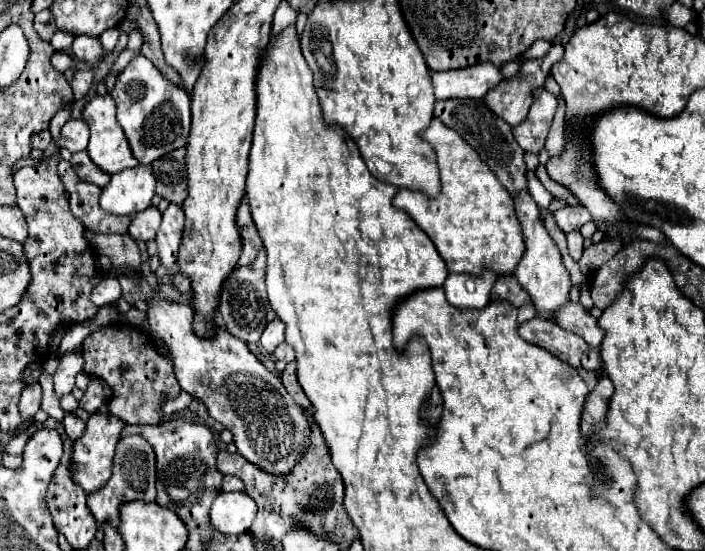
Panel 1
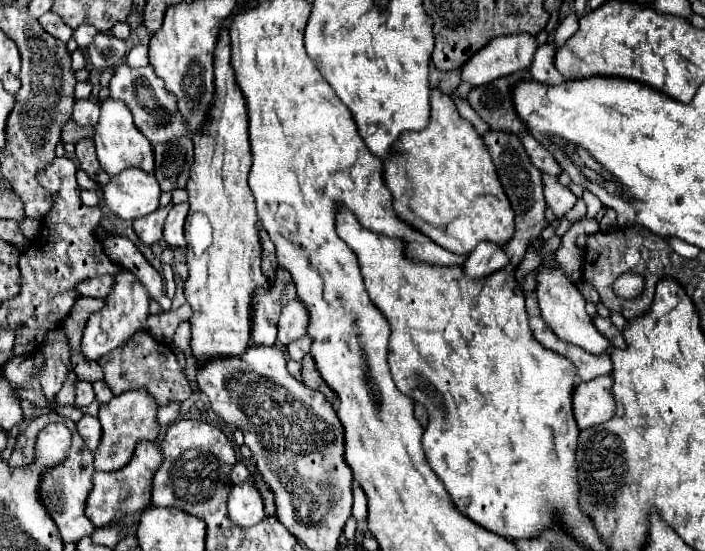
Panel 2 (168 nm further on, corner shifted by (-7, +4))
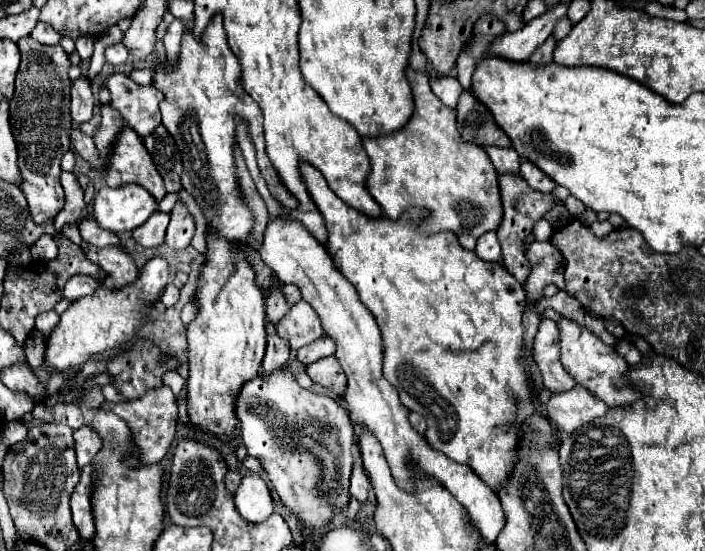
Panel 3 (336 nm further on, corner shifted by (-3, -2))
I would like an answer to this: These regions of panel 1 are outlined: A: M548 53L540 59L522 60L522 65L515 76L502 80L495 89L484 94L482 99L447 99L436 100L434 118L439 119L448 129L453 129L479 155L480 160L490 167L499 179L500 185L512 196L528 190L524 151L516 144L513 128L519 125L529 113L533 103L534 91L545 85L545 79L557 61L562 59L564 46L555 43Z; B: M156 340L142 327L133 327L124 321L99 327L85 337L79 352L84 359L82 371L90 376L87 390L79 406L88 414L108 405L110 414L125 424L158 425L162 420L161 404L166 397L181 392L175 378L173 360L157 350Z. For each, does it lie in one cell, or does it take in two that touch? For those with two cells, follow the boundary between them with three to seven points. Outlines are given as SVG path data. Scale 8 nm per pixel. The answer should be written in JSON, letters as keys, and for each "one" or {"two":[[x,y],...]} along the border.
{"A":{"two":[[482,99],[483,103],[492,112],[512,128]]},"B":{"two":[[91,377],[100,378],[110,388],[111,399],[109,404]]}}

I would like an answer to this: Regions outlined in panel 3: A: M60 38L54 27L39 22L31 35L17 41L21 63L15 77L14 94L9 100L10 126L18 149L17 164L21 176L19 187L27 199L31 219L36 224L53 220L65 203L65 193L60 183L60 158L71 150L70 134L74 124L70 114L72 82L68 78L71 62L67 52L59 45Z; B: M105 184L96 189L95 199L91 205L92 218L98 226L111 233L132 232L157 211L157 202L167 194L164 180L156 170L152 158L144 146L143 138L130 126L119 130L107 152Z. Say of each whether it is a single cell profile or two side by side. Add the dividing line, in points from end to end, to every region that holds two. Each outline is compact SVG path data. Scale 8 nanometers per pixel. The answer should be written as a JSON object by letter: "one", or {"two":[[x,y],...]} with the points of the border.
{"A":{"two":[[30,35],[44,44],[58,45]]},"B":{"two":[[104,185],[115,187],[130,182],[137,183],[145,188],[156,202]]}}

